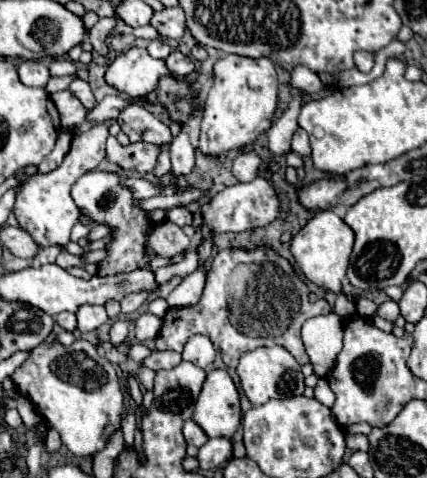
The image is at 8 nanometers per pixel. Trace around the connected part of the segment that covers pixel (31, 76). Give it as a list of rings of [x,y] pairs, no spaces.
[[[22,61],[18,67],[18,77],[28,87],[44,87],[50,79],[50,73],[40,61]]]

